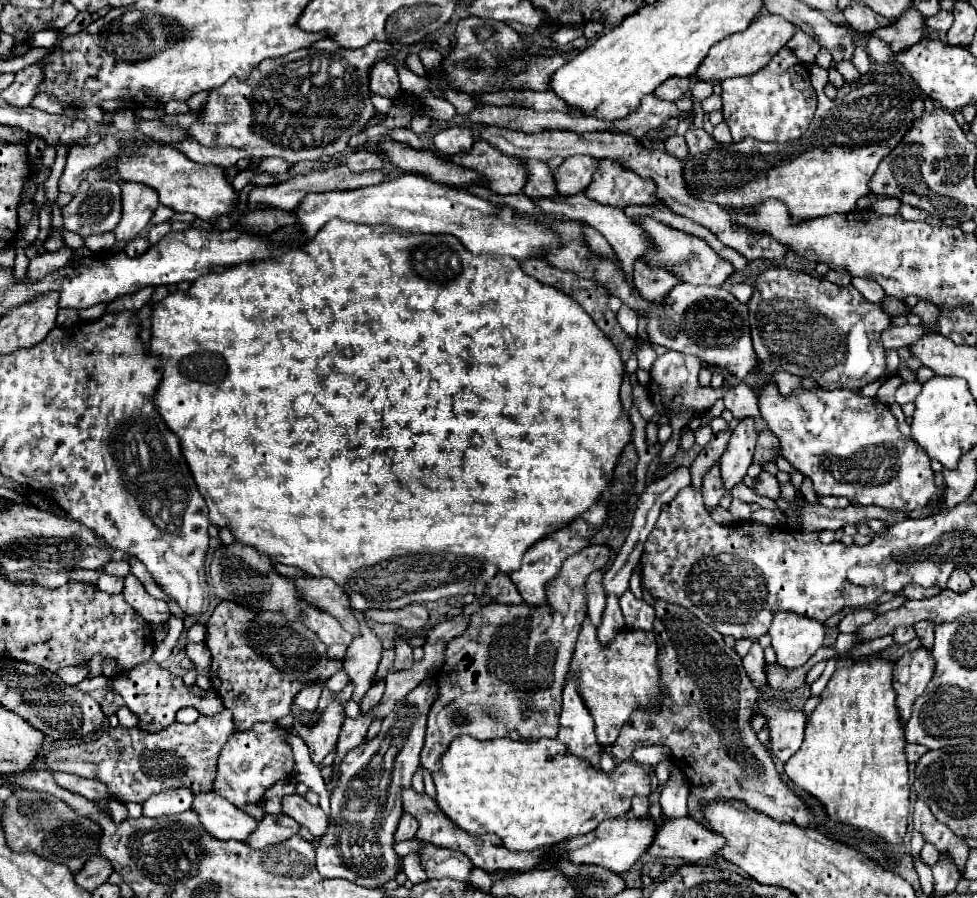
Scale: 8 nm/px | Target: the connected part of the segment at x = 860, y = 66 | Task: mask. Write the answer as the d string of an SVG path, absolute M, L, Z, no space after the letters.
M856 47L856 55L852 55L854 67L860 71L860 75L866 75L870 71L870 59L868 53L862 47Z

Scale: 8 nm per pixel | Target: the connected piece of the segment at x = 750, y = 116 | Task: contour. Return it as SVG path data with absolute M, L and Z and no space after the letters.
M786 47L754 75L722 81L722 113L734 141L742 141L746 137L770 143L798 139L808 129L814 111L816 91L810 83L810 73Z

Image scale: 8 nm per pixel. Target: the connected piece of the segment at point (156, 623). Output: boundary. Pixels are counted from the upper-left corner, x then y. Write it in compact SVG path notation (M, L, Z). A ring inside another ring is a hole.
M128 575L124 579L124 589L122 589L122 595L126 599L126 603L142 617L146 619L146 623L150 623L152 627L162 627L166 625L166 621L170 619L170 609L166 605L166 601L158 601L154 597L150 597L142 583L134 577L134 575Z

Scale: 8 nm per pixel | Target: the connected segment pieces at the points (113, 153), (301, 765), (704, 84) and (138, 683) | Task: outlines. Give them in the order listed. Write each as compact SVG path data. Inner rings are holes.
M108 135L96 145L72 145L70 153L68 153L68 163L66 163L60 183L58 183L60 193L76 195L80 183L88 177L88 173L94 167L98 167L100 163L104 163L112 157L118 157L118 153L120 153L118 143L122 145L122 141L118 137Z
M290 735L288 737L288 743L294 749L294 761L296 761L294 771L292 771L292 777L296 781L306 783L308 789L312 789L312 791L316 791L320 795L320 807L330 817L330 793L324 787L324 779L322 779L320 769L312 763L312 759L308 755L306 743L300 737L296 737L296 735Z
M696 81L694 87L692 87L692 93L690 93L690 99L692 101L702 101L706 99L708 95L712 95L713 87L716 83L710 81Z
M156 661L140 663L130 671L124 671L114 677L114 691L124 699L126 707L138 717L138 729L146 733L156 733L174 723L176 713L182 707L194 707L200 715L218 715L224 711L220 695L214 689L202 691L198 685L186 685L180 677L174 677L170 671L162 669Z

